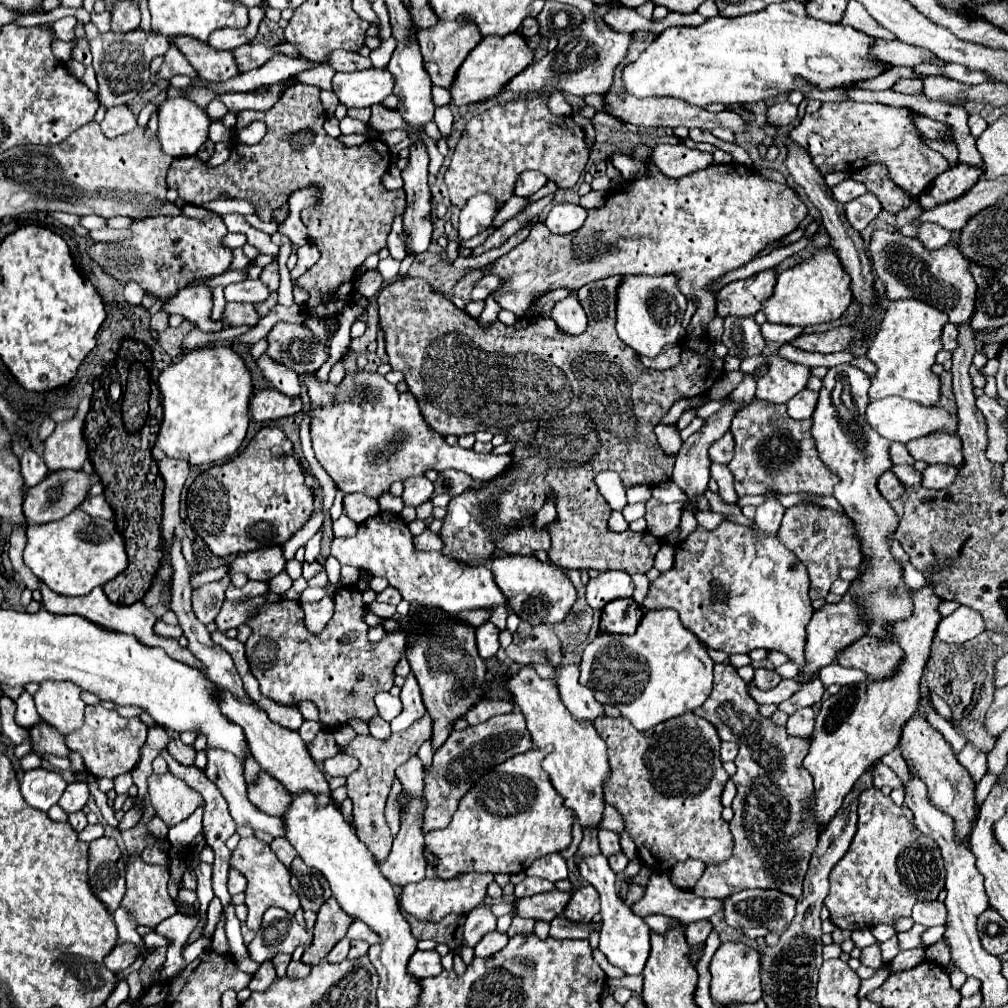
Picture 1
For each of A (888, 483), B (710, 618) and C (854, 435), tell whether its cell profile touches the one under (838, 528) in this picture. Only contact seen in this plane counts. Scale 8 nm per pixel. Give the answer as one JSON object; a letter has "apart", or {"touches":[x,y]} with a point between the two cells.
{"A":"apart","B":{"touches":[800,561]},"C":{"touches":[856,533]}}

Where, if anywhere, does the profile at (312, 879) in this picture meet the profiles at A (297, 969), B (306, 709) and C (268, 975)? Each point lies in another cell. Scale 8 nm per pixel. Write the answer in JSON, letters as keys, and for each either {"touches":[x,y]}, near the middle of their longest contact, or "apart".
{"A":"apart","B":"apart","C":"apart"}

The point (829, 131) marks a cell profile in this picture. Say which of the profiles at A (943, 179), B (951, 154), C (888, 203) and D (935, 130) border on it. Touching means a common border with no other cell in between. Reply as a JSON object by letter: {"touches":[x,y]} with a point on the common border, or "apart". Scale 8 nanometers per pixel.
{"A":{"touches":[931,181]},"B":{"touches":[934,150]},"C":{"touches":[888,175]},"D":{"touches":[913,123]}}

